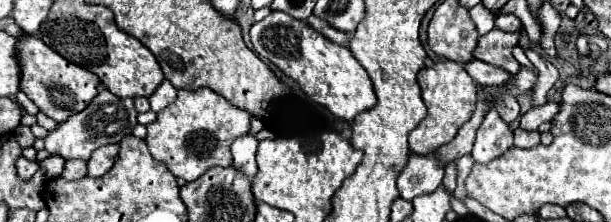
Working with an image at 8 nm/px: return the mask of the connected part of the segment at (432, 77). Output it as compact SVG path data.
M438 61L430 67L424 67L418 73L418 83L422 89L422 99L428 109L428 117L410 133L410 149L414 153L432 153L440 145L452 141L456 131L472 117L476 109L476 81L454 61Z

